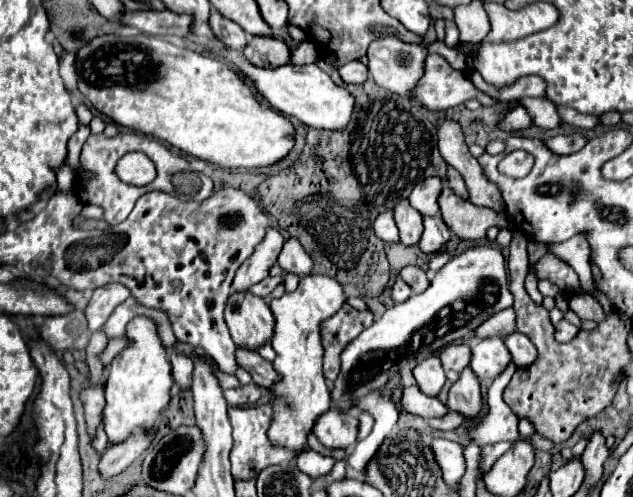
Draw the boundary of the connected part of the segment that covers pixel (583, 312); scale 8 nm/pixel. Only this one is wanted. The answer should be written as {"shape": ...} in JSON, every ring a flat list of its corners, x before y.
{"shape":[[572,293,570,295,570,309,580,317,580,319,592,319,592,321,602,321,606,315,602,311,602,305,594,299,588,297,586,293]]}

